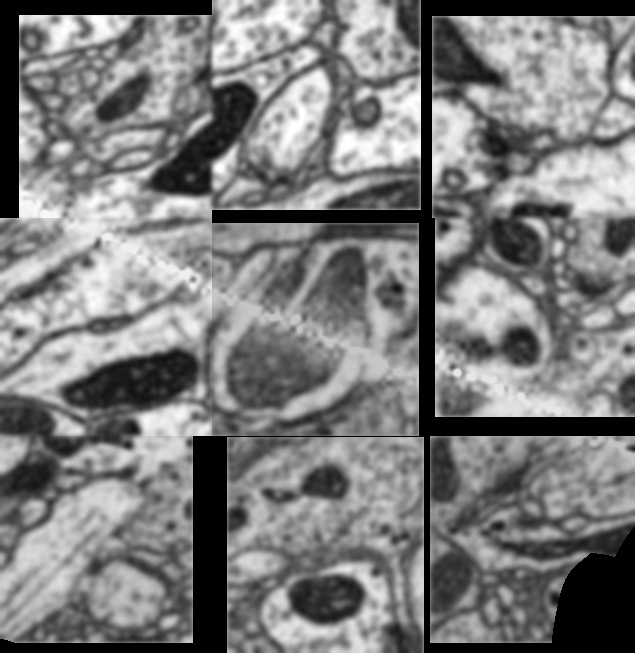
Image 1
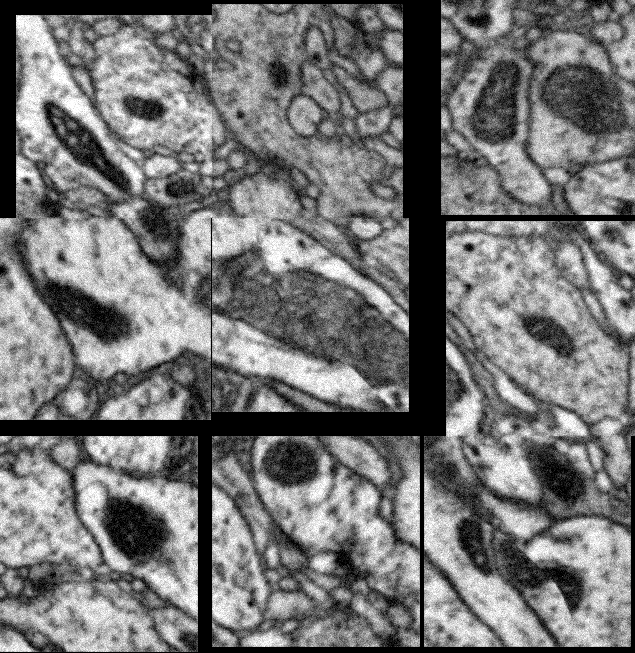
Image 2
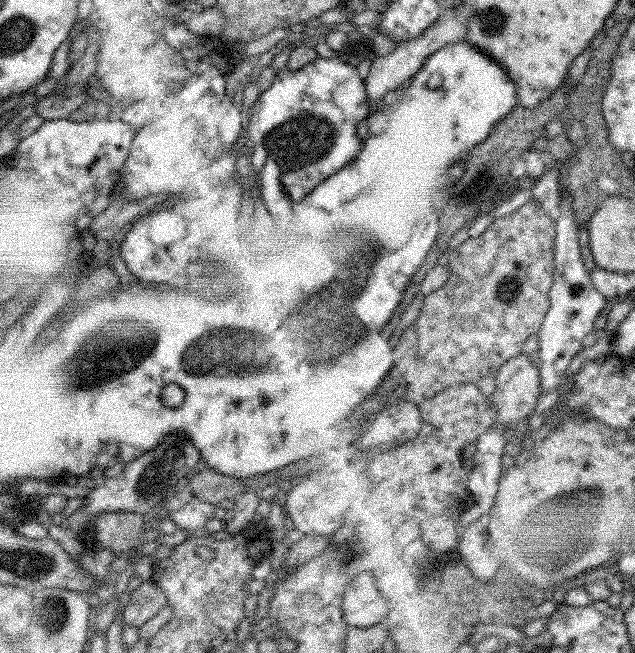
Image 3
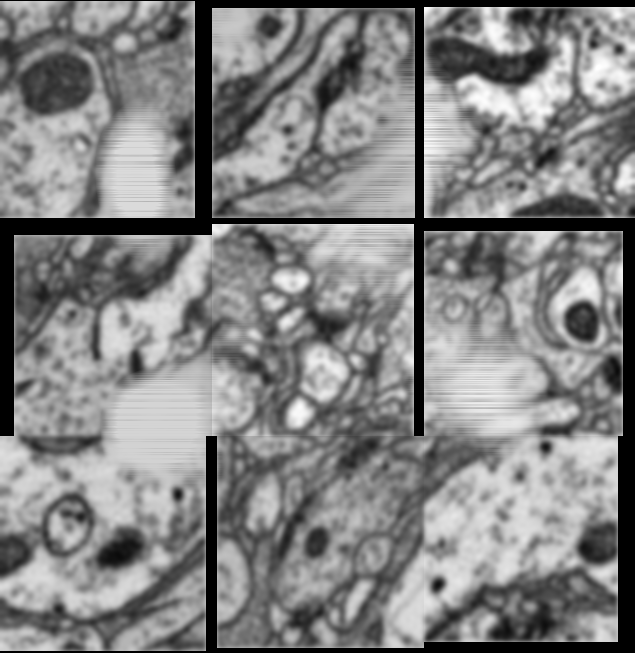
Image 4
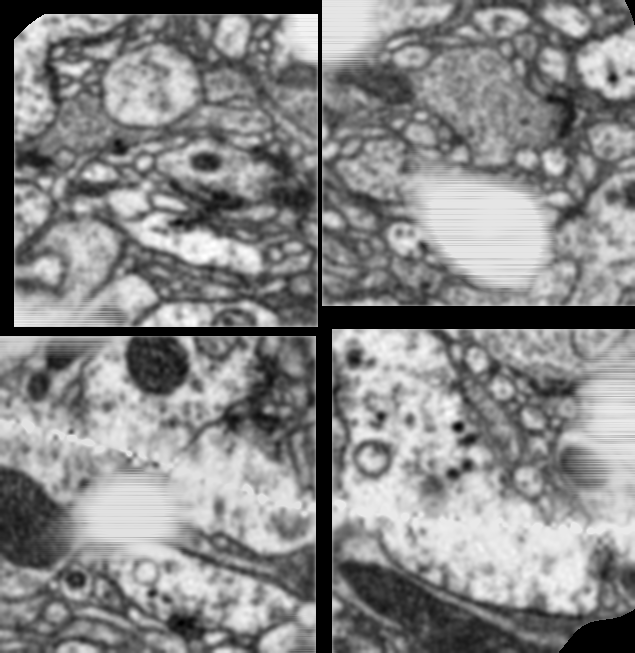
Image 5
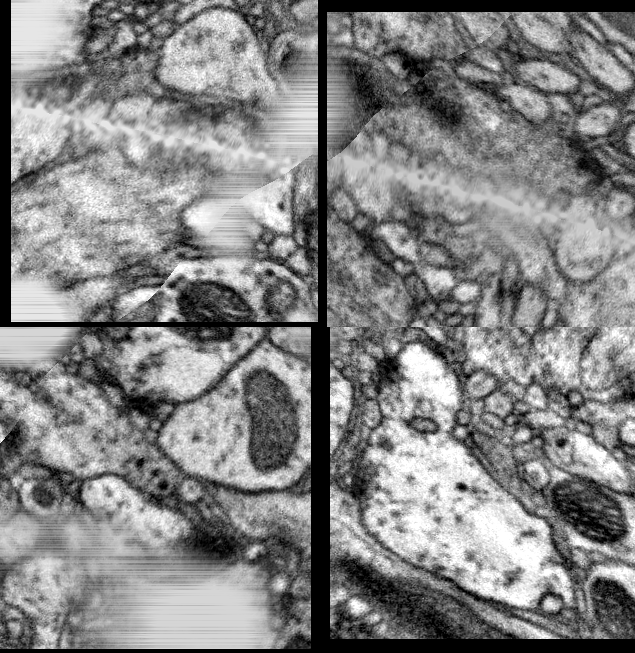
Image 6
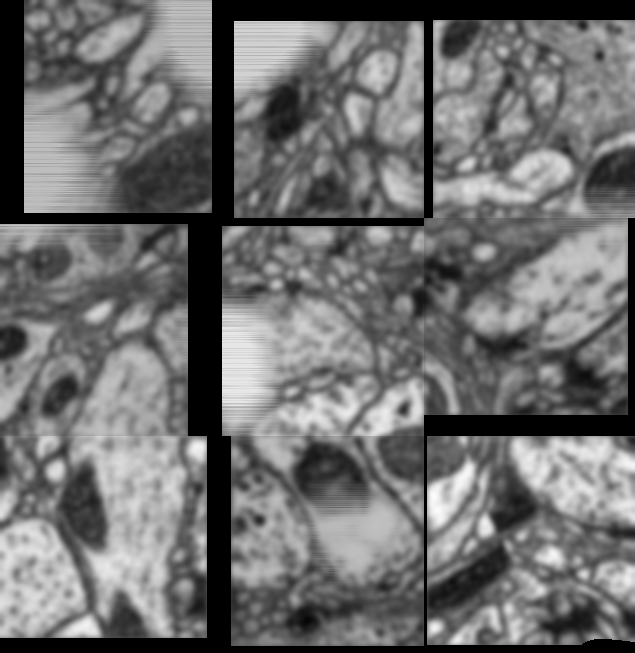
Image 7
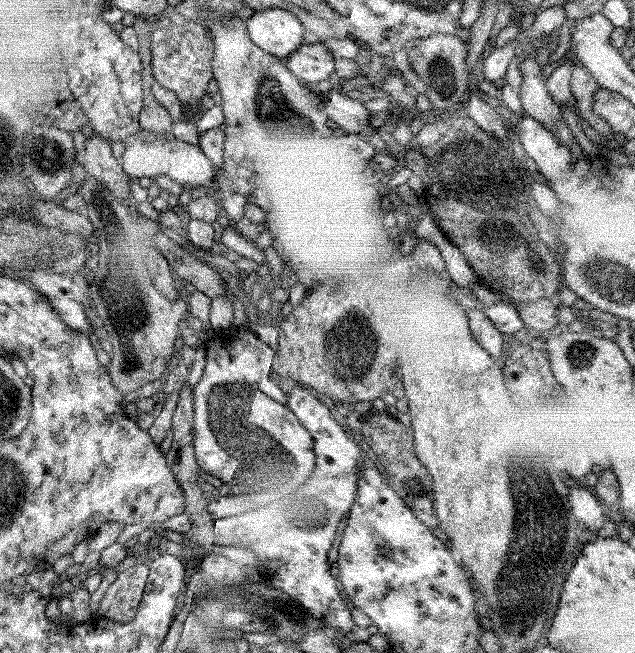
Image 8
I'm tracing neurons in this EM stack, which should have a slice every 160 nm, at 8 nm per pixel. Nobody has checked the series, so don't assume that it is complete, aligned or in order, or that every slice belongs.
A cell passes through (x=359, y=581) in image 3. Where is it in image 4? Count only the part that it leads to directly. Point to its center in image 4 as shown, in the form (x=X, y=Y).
(x=291, y=280)

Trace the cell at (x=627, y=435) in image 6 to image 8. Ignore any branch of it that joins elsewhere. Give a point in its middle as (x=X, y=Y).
(x=153, y=117)

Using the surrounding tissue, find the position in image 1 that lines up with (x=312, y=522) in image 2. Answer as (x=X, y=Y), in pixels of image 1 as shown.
(x=104, y=266)

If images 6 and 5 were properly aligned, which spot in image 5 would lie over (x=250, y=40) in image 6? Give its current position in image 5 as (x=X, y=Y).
(x=193, y=74)

